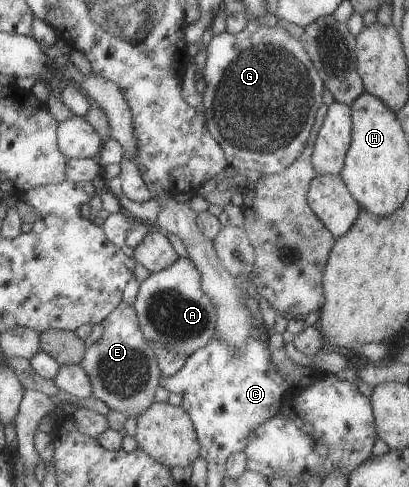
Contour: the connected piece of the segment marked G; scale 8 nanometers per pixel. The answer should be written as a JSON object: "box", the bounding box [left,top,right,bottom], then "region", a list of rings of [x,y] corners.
{"box":[201,19,324,175],"region":[[[249,19],[246,27],[238,33],[229,34],[225,31],[219,35],[213,35],[205,48],[205,65],[201,78],[204,80],[205,85],[204,92],[201,94],[204,106],[202,116],[205,126],[208,128],[210,135],[216,140],[216,143],[222,148],[228,165],[234,170],[241,172],[249,169],[258,171],[260,175],[272,175],[288,167],[301,154],[314,123],[316,110],[322,104],[321,95],[322,91],[324,91],[324,84],[312,60],[308,57],[306,49],[304,49],[298,39],[292,38],[284,28],[278,25],[268,27],[261,21]]]}

